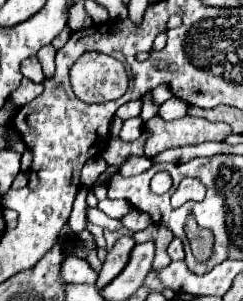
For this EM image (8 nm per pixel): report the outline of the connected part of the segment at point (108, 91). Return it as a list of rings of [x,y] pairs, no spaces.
[[[81,55],[69,75],[73,93],[85,103],[119,99],[128,89],[125,65],[109,55]]]

